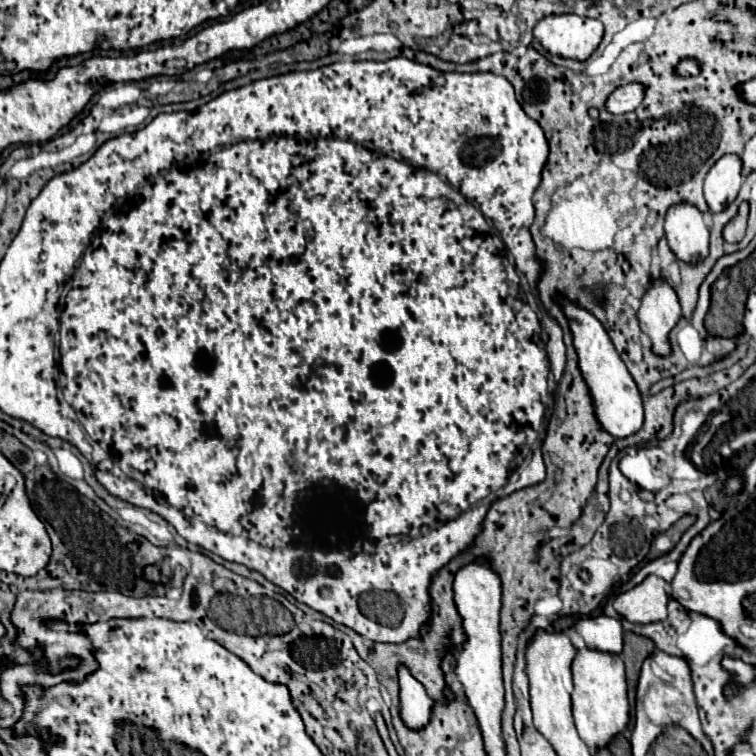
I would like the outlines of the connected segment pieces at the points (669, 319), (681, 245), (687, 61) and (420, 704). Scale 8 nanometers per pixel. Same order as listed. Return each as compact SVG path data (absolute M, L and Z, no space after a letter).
M652 280L638 310L640 328L652 340L652 350L656 354L670 354L668 332L680 320L680 304L674 288L664 280Z
M688 202L670 206L666 212L664 230L672 252L680 260L696 264L708 256L708 228L696 206Z
M684 58L684 60L678 62L678 66L674 70L676 70L678 76L684 76L684 78L686 76L696 76L696 74L700 74L700 64L694 58Z
M398 666L398 684L400 684L400 718L410 730L424 730L432 718L434 700L428 696L424 686L410 674L410 670Z

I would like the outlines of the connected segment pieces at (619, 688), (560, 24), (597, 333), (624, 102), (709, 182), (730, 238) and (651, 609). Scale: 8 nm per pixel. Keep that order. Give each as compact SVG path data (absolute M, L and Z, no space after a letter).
M582 648L576 652L576 658L572 662L572 676L574 676L572 714L574 714L576 730L590 750L606 746L630 722L630 704L626 694L622 656Z
M550 14L534 26L534 36L554 56L586 60L600 44L604 26L600 20L578 14Z
M558 296L556 302L560 302L560 306L568 318L568 324L570 324L570 330L574 336L574 348L578 352L578 368L580 368L584 380L588 382L600 426L606 432L610 432L614 438L632 436L634 432L638 432L642 428L642 422L644 422L642 400L640 400L636 382L632 380L626 364L618 356L608 332L604 330L602 322L594 314L576 306L576 302L568 302L568 298L564 298L564 296Z
M632 82L612 92L606 100L606 108L612 114L626 114L626 112L636 110L642 100L644 100L644 86L640 86L638 82Z
M724 154L706 174L704 196L712 212L724 210L736 196L742 184L742 158Z
M742 202L738 208L738 214L724 226L722 236L726 242L740 242L746 232L746 220L748 220L748 204Z
M650 574L642 584L614 598L614 610L630 622L650 624L666 618L666 582Z

